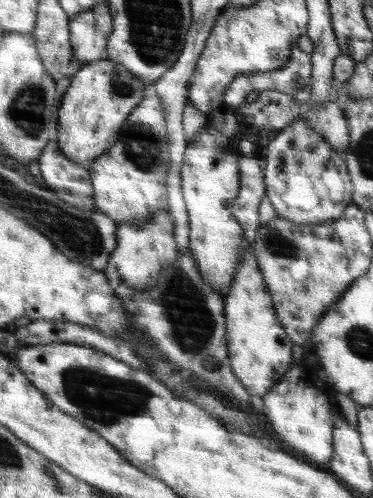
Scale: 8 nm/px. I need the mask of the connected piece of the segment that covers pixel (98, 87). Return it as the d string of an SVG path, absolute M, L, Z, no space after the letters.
M106 56L100 60L92 61L90 64L82 65L71 75L68 83L69 87L63 93L61 107L58 109L55 135L58 136L59 148L68 160L88 167L98 156L102 157L104 153L110 151L112 145L119 139L123 124L145 99L149 86L144 84L136 74L130 72L124 64L110 60Z

